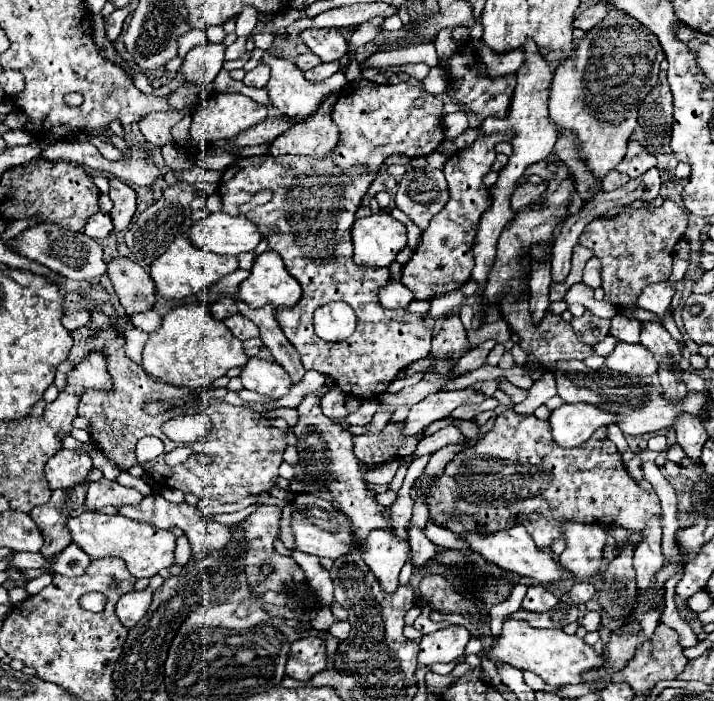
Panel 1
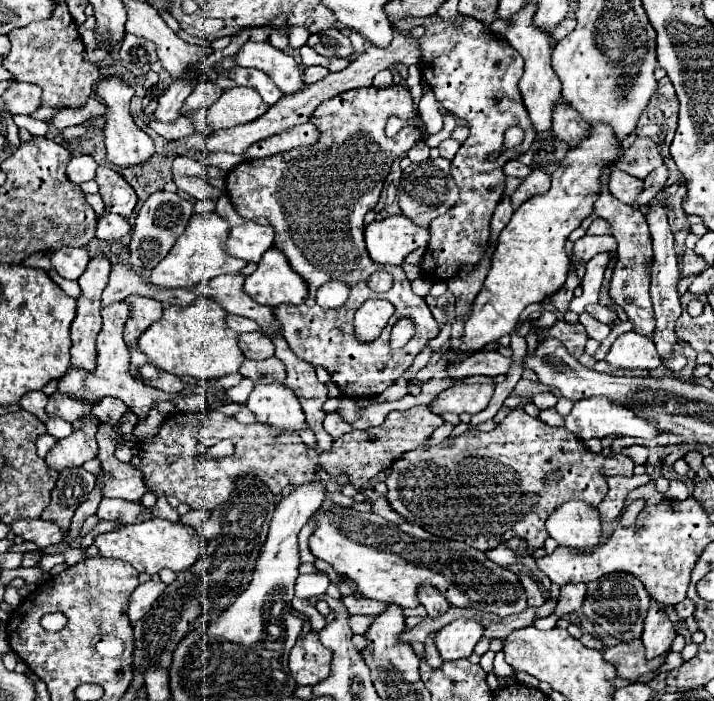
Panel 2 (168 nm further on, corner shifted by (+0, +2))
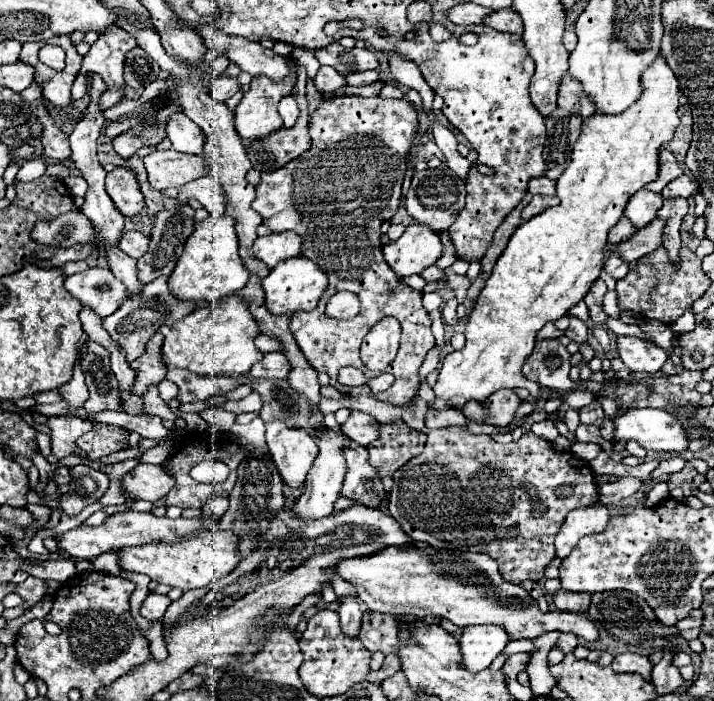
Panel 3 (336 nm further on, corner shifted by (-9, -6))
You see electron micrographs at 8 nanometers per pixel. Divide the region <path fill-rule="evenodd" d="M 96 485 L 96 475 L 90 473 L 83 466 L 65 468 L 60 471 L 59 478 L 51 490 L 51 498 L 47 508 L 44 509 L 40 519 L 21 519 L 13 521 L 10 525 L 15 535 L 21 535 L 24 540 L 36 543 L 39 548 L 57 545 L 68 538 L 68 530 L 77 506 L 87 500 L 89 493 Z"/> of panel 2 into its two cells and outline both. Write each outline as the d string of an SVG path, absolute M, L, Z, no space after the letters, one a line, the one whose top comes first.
M83 466L65 468L51 490L51 498L40 519L54 521L61 529L70 530L77 506L87 500L96 485L96 475Z
M21 519L10 525L15 535L21 535L24 540L36 543L39 548L57 545L68 538L68 532L60 528L54 521L42 519Z

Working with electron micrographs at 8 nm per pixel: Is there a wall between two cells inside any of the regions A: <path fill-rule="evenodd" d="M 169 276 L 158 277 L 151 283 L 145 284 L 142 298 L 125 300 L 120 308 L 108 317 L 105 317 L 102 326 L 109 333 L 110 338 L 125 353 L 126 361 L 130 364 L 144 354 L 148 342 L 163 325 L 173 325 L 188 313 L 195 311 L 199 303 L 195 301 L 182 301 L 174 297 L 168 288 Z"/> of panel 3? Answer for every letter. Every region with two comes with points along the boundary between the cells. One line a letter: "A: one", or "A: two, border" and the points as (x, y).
A: one

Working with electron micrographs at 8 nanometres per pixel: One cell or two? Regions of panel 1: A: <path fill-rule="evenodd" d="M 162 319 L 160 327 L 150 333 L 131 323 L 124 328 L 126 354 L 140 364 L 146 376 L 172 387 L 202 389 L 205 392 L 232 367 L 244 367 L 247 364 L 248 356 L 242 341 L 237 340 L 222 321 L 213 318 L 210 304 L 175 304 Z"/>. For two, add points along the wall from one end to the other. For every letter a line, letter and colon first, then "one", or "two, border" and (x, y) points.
A: two, border (150, 333), (144, 342), (140, 363)

